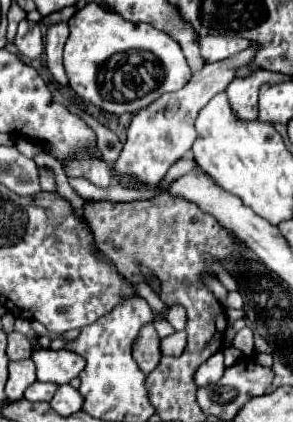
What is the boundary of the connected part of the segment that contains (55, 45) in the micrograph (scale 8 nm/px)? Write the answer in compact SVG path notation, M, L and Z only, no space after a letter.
M67 21L61 23L53 23L47 27L47 35L45 35L45 55L47 55L47 67L51 71L51 75L61 83L67 85L67 75L63 69L63 47L69 35L69 25Z

